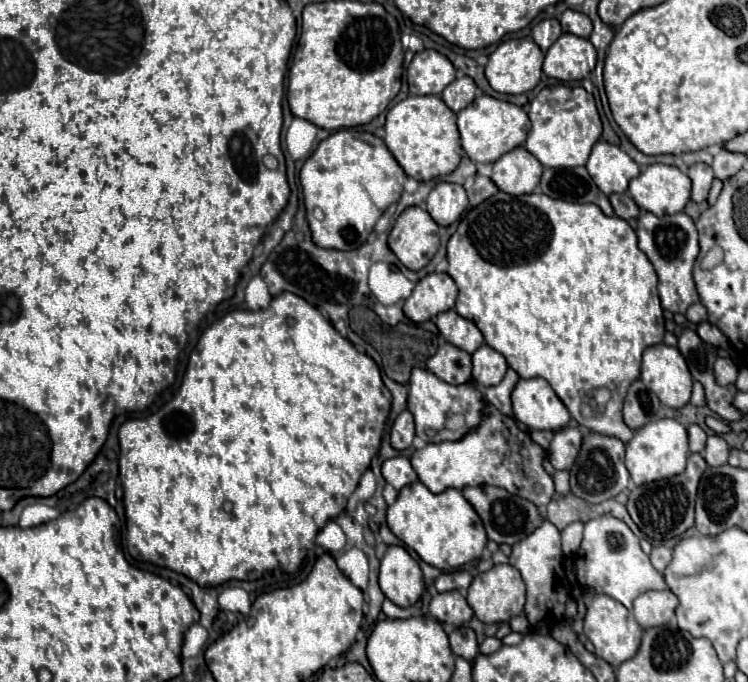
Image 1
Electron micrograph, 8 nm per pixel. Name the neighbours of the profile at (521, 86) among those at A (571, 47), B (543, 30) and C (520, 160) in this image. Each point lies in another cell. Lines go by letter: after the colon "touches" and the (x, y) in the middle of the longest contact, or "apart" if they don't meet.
A: touches (543, 63)
B: touches (536, 44)
C: apart

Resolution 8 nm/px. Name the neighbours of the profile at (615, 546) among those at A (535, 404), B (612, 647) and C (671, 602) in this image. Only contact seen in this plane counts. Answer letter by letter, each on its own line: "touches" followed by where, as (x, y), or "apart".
A: apart
B: touches (614, 599)
C: touches (646, 592)

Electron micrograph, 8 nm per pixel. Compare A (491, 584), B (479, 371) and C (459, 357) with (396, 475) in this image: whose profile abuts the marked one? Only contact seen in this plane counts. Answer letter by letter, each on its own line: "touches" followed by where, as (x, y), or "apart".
A: apart
B: apart
C: apart

